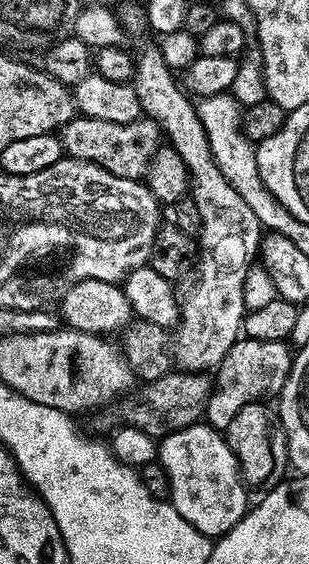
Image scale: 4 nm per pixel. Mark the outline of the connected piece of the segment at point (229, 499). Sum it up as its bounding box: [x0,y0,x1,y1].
[157,423,248,537]

